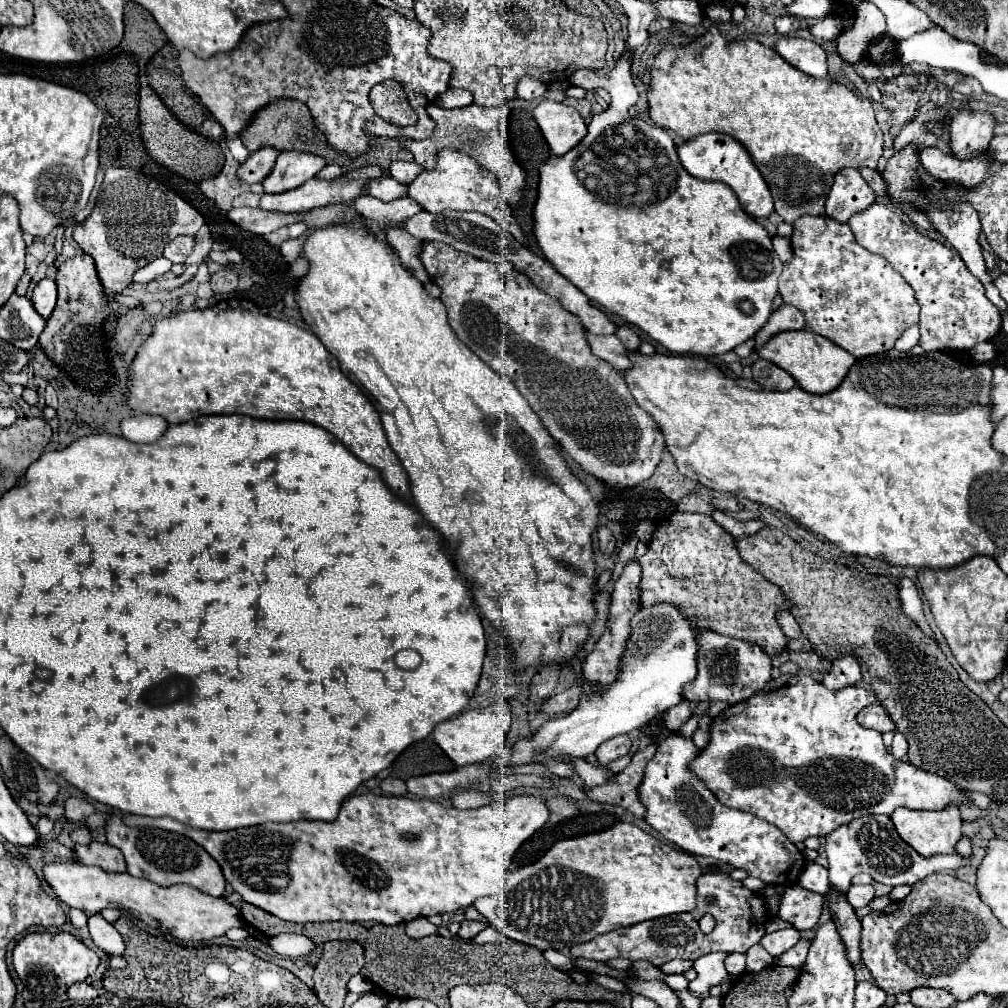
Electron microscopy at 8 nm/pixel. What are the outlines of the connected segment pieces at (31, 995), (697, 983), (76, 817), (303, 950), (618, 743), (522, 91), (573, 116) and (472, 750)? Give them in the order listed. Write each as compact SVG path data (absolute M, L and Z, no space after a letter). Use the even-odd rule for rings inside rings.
M30 933L16 947L12 955L14 969L24 985L22 997L28 1001L58 999L68 991L70 985L86 981L98 967L98 955L88 949L70 933Z
M710 953L704 955L702 959L694 961L694 969L698 973L698 977L694 981L690 981L690 991L696 995L708 995L712 985L718 985L720 981L724 981L728 977L728 971L724 969L724 959L726 955L722 953Z
M70 797L66 801L66 819L70 819L70 821L82 821L82 819L90 817L92 813L94 813L94 807L86 799Z
M282 933L270 939L270 947L282 957L298 959L308 957L316 949L316 943L302 933Z
M616 735L614 739L608 739L606 743L602 743L602 747L598 747L596 759L602 765L608 765L610 761L614 761L618 757L628 755L628 751L630 751L630 739L628 739L628 735Z
M524 77L518 81L516 87L516 97L526 99L526 101L540 101L546 93L546 85L542 81L536 81L532 77Z
M540 101L534 109L534 119L540 125L554 155L564 155L586 137L586 123L578 109L556 101Z
M498 699L494 705L484 709L470 709L460 713L456 719L444 721L434 727L434 741L440 745L440 749L458 765L472 765L482 763L499 756L499 753L509 752L505 750L506 735L510 729L510 707L506 699Z

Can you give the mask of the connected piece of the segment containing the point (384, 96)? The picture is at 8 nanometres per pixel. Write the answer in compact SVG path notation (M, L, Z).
M382 81L370 91L370 103L374 111L392 125L414 125L416 113L406 101L402 85L392 81Z

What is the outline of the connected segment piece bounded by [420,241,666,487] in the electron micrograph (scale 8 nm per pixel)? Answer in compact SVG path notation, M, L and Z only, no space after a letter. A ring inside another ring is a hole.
M436 241L422 243L420 261L442 291L440 301L448 311L448 323L458 339L496 373L514 381L532 411L540 417L542 425L574 461L578 461L590 475L614 487L634 487L652 477L666 447L662 429L650 419L648 411L642 411L642 407L634 403L622 371L616 371L610 363L598 359L590 351L590 345L586 343L586 327L574 313L566 311L558 299L534 287L526 275L514 271L506 261L482 261Z

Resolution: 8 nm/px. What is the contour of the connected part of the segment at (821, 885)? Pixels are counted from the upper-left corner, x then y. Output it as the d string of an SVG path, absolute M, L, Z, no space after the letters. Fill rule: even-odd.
M808 863L802 871L802 875L798 877L798 885L808 889L808 891L814 891L814 893L820 893L820 895L826 895L826 891L830 889L830 883L828 883L828 869L818 865L818 863Z

